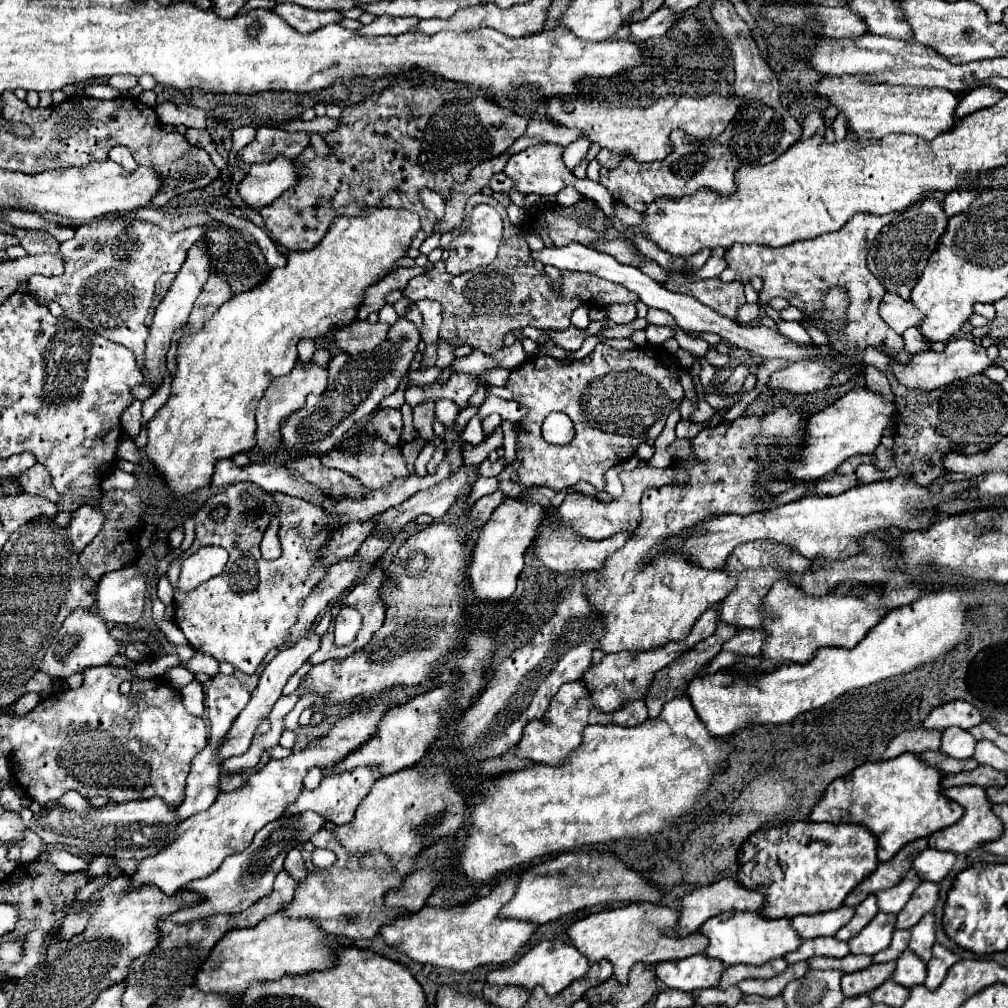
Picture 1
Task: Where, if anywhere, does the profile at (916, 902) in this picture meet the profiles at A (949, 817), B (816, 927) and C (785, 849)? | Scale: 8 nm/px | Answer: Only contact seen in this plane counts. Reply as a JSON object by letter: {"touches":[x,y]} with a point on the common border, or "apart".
{"A":"apart","B":"apart","C":"apart"}

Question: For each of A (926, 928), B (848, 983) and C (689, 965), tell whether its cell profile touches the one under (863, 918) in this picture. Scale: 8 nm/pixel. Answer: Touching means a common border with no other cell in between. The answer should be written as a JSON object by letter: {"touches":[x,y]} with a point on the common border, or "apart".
{"A":"apart","B":"apart","C":"apart"}

